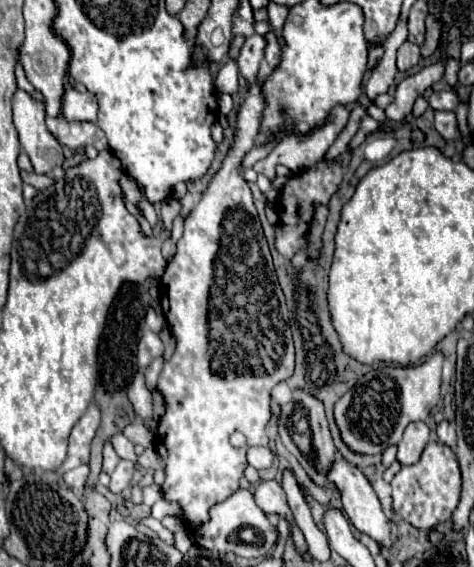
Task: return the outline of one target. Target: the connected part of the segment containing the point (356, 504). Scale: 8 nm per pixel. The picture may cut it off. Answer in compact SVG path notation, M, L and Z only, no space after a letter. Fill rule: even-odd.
M337 457L331 473L329 473L331 481L337 485L337 491L341 493L341 503L343 503L343 511L349 517L349 521L365 535L369 535L373 541L377 541L379 545L391 547L393 545L393 521L387 517L387 513L383 511L383 505L375 493L375 489L371 487L371 483L367 481L367 477L351 463L347 463L343 457Z

